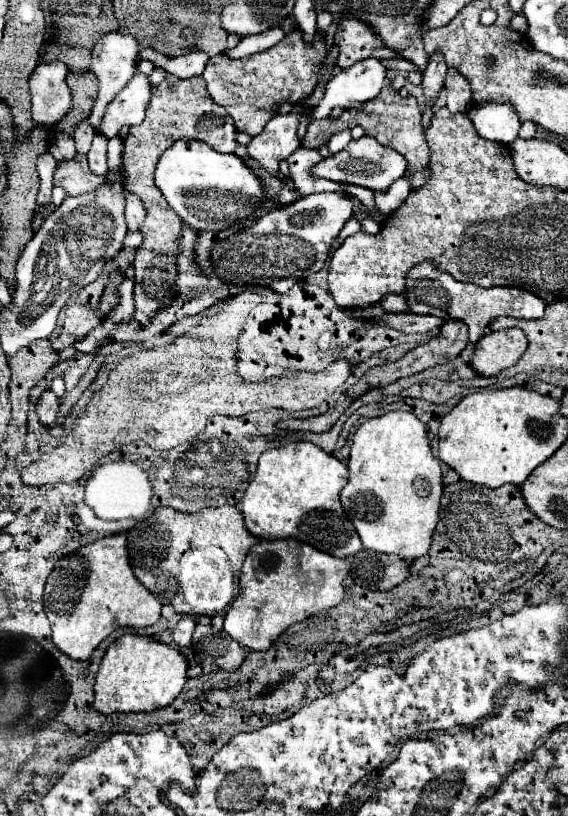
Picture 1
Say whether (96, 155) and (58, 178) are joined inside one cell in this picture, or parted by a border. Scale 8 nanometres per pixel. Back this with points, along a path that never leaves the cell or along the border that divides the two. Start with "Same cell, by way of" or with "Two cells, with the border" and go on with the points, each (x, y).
Two cells, with the border (86, 155), (88, 159), (89, 169), (95, 175), (101, 177), (106, 176)

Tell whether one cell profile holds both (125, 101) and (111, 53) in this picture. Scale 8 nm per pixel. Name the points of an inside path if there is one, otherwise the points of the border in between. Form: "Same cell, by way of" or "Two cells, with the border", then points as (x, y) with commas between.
Two cells, with the border (96, 128), (101, 124), (107, 105), (111, 103), (117, 96), (117, 93), (138, 72)

